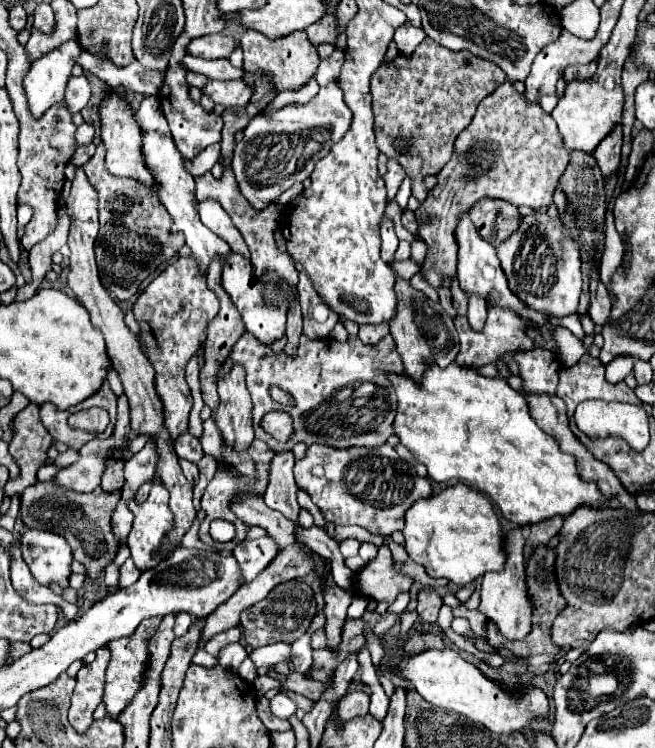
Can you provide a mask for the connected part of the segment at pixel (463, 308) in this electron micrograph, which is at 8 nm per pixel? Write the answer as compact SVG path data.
M456 275L452 278L450 291L452 294L453 306L456 309L458 315L465 316L467 313L467 295L460 288Z

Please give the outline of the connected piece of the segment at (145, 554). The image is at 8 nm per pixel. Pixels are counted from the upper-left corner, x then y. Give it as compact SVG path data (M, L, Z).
M153 482L151 494L145 502L137 504L135 500L129 500L129 510L135 516L133 528L129 532L129 550L131 550L131 556L139 570L151 570L151 568L159 566L163 560L171 558L171 554L173 554L173 552L157 552L161 548L161 544L165 542L165 536L173 530L173 512L169 510L167 502L169 502L169 494L161 482Z

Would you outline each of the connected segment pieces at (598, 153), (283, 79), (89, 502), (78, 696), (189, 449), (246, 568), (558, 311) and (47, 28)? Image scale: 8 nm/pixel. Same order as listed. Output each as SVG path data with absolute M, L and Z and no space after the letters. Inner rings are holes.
M617 126L593 152L595 162L603 174L603 180L607 180L611 174L617 172L621 162L621 144L623 144L623 128Z
M247 30L241 38L241 48L243 48L243 56L245 56L245 64L243 70L247 72L263 72L263 74L271 74L275 78L275 84L279 86L279 92L285 88L299 88L303 86L317 70L319 66L319 56L317 56L317 48L309 42L305 32L291 32L283 38L277 40L269 40L265 38L261 32L255 30Z
M37 482L21 492L21 510L19 516L27 528L37 530L49 530L53 534L63 536L71 550L73 558L85 566L85 576L95 582L105 568L115 560L119 542L111 528L111 516L115 512L115 506L121 498L121 490L115 492L103 492L101 488L81 494L73 490L51 490L47 482Z
M101 646L95 650L95 660L83 666L77 672L77 686L71 696L69 708L69 722L77 732L85 732L87 726L93 722L93 710L101 704L103 686L105 686L105 668L109 664L109 648Z
M183 432L183 434L179 434L175 438L175 452L177 452L179 458L185 458L185 460L189 460L193 464L197 464L205 454L199 440L193 438L189 432Z
M263 536L257 540L245 540L243 544L237 544L233 554L239 562L239 568L243 570L243 576L249 582L267 568L267 564L279 554L279 550L281 548L271 536Z
M529 214L521 218L519 228L507 238L499 248L497 256L501 260L501 268L505 270L505 276L509 280L511 292L523 300L529 308L541 312L541 314L553 314L557 318L569 316L577 312L579 294L581 294L581 258L579 258L579 242L575 236L565 228L565 224L559 218L549 218L547 214Z
M39 4L35 8L33 28L43 32L43 34L51 34L55 30L55 14L53 14L53 8L49 4Z

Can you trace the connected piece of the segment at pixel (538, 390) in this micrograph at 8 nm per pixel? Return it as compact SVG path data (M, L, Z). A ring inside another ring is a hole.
M535 348L525 354L515 354L515 360L521 368L525 390L535 394L555 394L559 382L557 374L561 370L555 354L543 348Z

